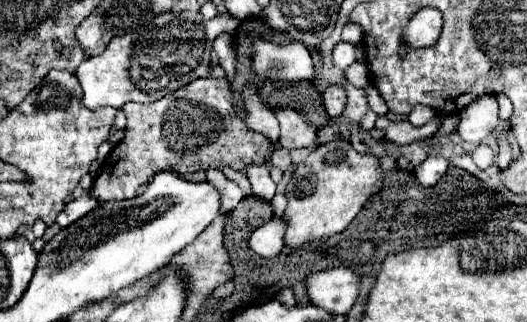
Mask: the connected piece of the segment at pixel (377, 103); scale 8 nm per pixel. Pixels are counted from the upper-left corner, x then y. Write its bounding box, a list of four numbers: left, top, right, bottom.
[365,84,389,116]

